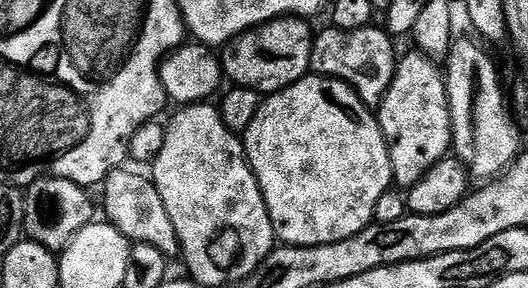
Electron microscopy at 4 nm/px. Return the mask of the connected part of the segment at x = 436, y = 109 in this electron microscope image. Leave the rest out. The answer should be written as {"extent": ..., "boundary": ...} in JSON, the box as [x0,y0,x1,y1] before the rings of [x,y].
{"extent":[377,50,453,190],"boundary":[[[418,50],[410,51],[404,56],[402,53],[398,57],[393,80],[389,82],[389,90],[377,109],[377,119],[389,150],[391,178],[403,190],[411,188],[425,174],[429,174],[429,170],[433,166],[437,166],[437,162],[448,159],[453,148],[451,142],[451,107],[447,101],[447,81],[444,73],[441,71],[440,65],[439,68],[435,65],[438,63],[432,57],[424,56]]]}

